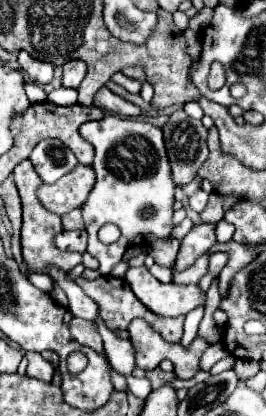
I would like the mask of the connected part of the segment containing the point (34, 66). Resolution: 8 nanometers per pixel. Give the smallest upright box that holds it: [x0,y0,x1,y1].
[18,51,54,85]

